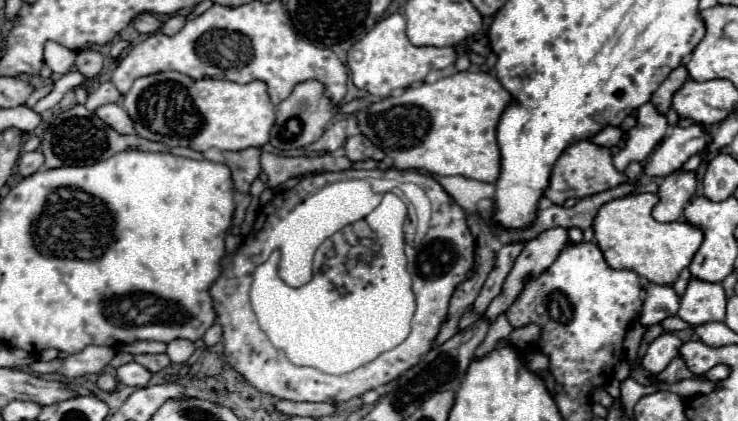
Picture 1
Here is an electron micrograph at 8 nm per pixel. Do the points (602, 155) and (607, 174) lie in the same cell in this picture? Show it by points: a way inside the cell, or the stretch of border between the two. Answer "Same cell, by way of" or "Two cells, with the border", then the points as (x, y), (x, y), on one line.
Same cell, by way of (603, 165)

